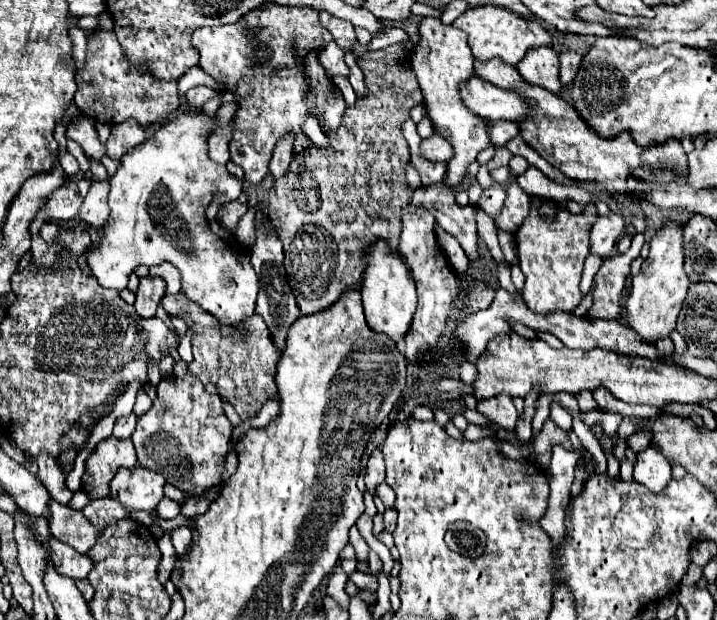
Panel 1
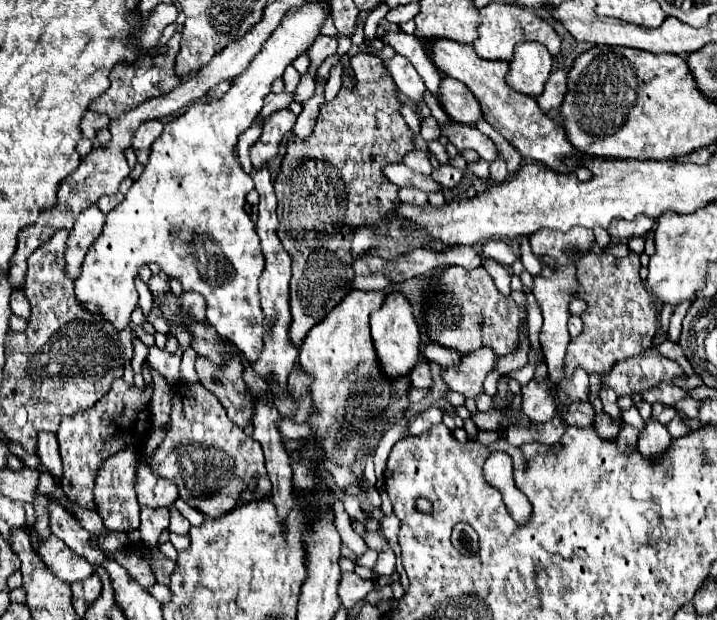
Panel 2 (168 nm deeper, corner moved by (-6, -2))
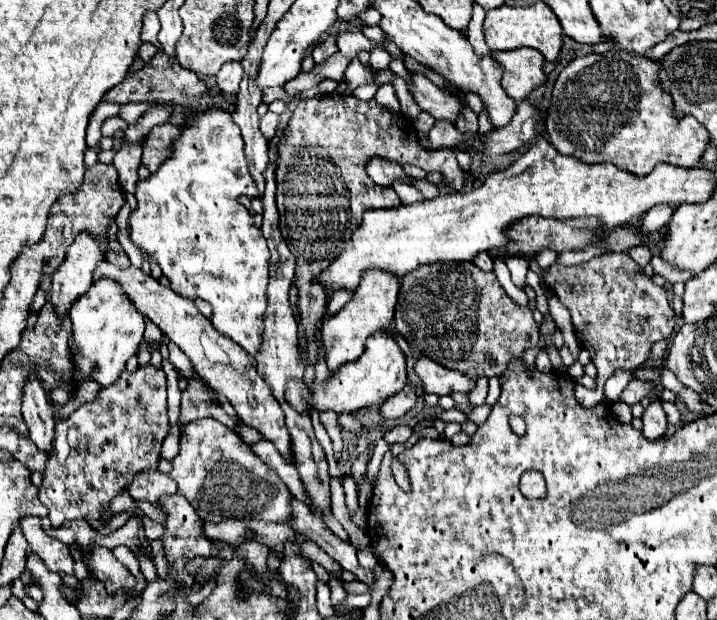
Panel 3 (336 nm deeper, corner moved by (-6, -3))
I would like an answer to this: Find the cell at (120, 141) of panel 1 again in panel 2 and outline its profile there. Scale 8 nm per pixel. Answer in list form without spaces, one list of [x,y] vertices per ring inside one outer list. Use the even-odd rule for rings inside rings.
[[[153,119],[153,121],[145,121],[137,131],[135,131],[135,137],[133,137],[133,149],[137,153],[137,161],[139,163],[147,163],[149,159],[149,151],[151,151],[151,143],[161,135],[163,131],[163,121],[159,119]]]

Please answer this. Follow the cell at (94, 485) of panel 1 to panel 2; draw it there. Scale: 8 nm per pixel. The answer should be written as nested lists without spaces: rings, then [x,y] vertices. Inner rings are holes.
[[[133,449],[119,451],[111,459],[103,463],[103,469],[97,475],[95,483],[95,505],[97,513],[103,517],[103,523],[109,531],[123,531],[131,533],[139,529],[139,503],[135,499],[135,471],[139,465],[139,455]]]

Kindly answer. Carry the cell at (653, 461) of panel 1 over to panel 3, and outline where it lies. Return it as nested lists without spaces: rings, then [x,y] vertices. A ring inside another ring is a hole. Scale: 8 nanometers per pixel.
[[[655,398],[651,402],[651,406],[645,410],[643,414],[643,434],[647,440],[657,440],[665,434],[667,430],[667,418],[665,418],[665,412],[661,408],[661,400]]]

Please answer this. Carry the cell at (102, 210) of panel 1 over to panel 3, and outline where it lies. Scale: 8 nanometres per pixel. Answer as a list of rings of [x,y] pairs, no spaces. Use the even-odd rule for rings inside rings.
[[[81,232],[75,236],[73,244],[67,248],[67,254],[59,268],[53,272],[53,288],[51,288],[51,302],[55,304],[57,312],[65,314],[71,304],[87,292],[93,282],[93,272],[103,262],[103,250],[97,236],[89,232]]]

